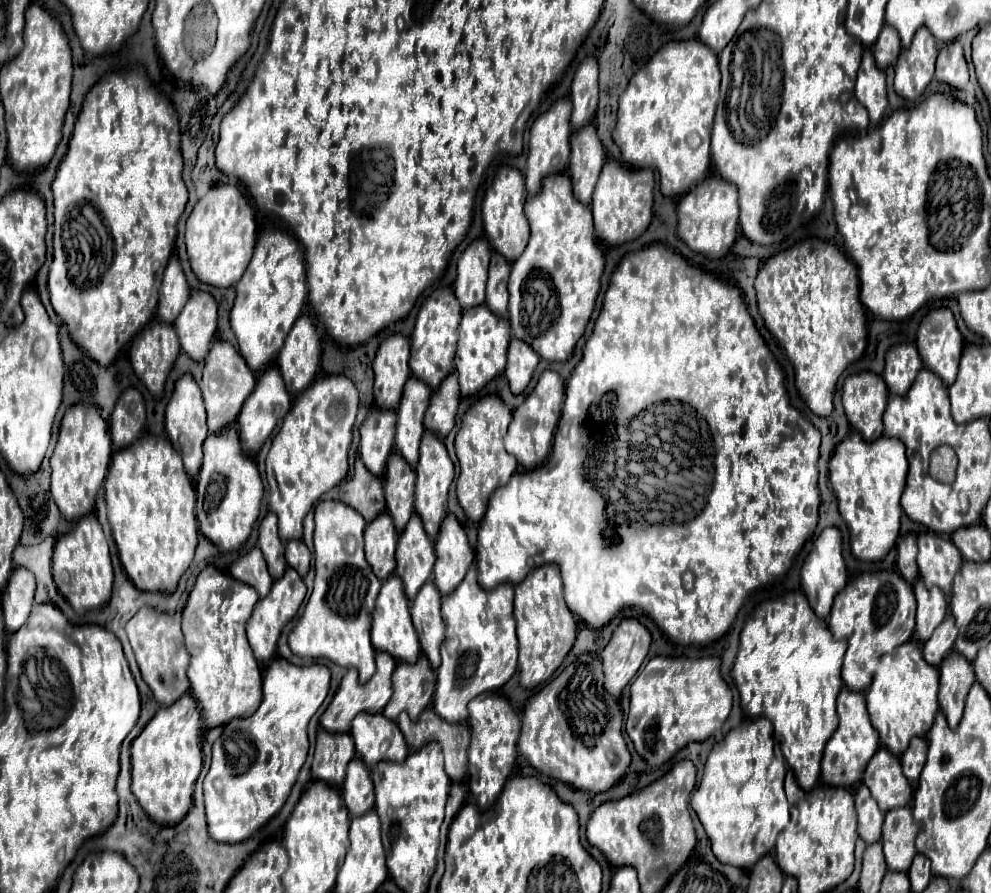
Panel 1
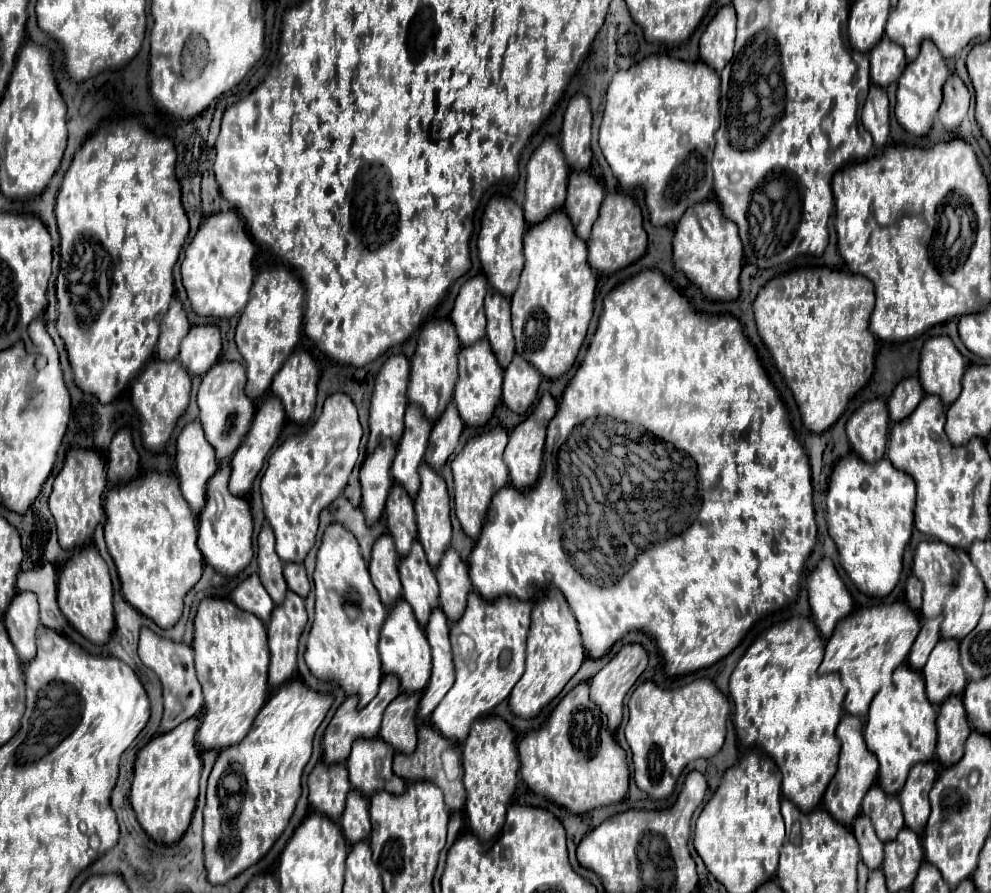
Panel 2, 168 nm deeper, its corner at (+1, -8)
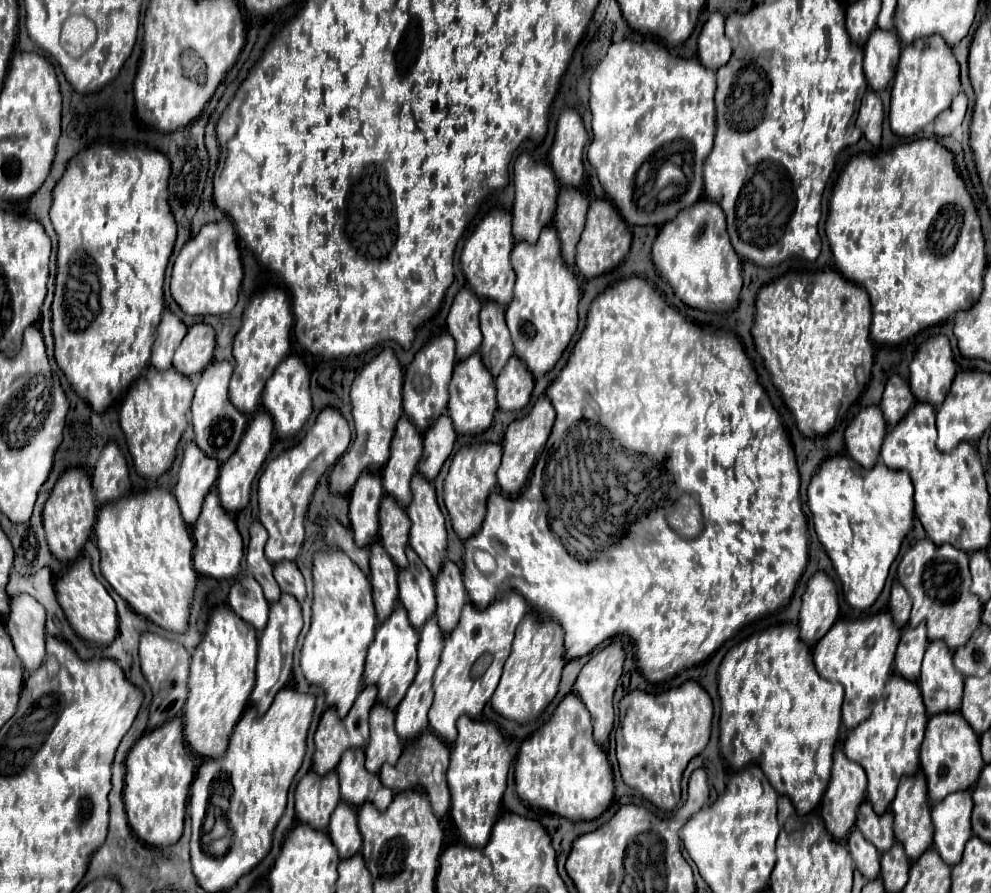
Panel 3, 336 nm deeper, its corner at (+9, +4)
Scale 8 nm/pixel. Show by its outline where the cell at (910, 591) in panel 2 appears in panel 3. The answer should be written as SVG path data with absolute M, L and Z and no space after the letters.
M896 581L892 585L892 597L890 597L890 613L894 617L894 621L900 627L906 627L908 619L910 619L910 611L912 611L912 597L910 593L902 587L900 581Z

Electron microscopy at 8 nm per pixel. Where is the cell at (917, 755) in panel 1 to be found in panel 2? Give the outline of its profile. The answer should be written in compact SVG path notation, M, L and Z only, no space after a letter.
M916 763L910 769L906 785L898 793L898 801L904 811L906 827L916 835L924 835L924 823L928 821L928 791L936 781L936 765L934 763Z

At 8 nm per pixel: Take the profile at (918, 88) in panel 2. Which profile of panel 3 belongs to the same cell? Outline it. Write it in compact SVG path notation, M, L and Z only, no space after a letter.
M930 35L916 39L902 49L900 63L892 81L892 107L890 107L890 127L896 135L916 135L928 123L936 119L940 111L948 107L952 95L960 91L958 81L958 63L954 59L952 47L944 43L940 35Z

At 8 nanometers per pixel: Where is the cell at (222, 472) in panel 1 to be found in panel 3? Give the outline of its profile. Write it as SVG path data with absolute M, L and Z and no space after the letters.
M210 491L204 497L202 503L202 511L194 523L194 567L198 573L202 575L210 575L214 579L230 579L234 575L238 575L240 571L240 559L244 555L244 545L242 545L242 537L240 531L236 527L234 517L222 507L218 493Z

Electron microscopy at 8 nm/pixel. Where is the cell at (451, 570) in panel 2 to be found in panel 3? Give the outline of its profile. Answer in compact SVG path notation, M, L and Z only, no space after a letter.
M446 561L440 573L434 577L436 591L436 619L444 633L452 631L460 619L460 611L466 603L466 589L462 583L462 571L456 563Z

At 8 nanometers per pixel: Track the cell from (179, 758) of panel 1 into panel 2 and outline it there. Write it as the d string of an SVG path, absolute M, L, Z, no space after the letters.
M188 719L176 729L154 737L146 743L134 761L134 781L130 791L130 803L136 811L138 823L150 839L162 845L174 845L188 829L198 799L198 781L202 773L202 761L196 749L198 719Z

